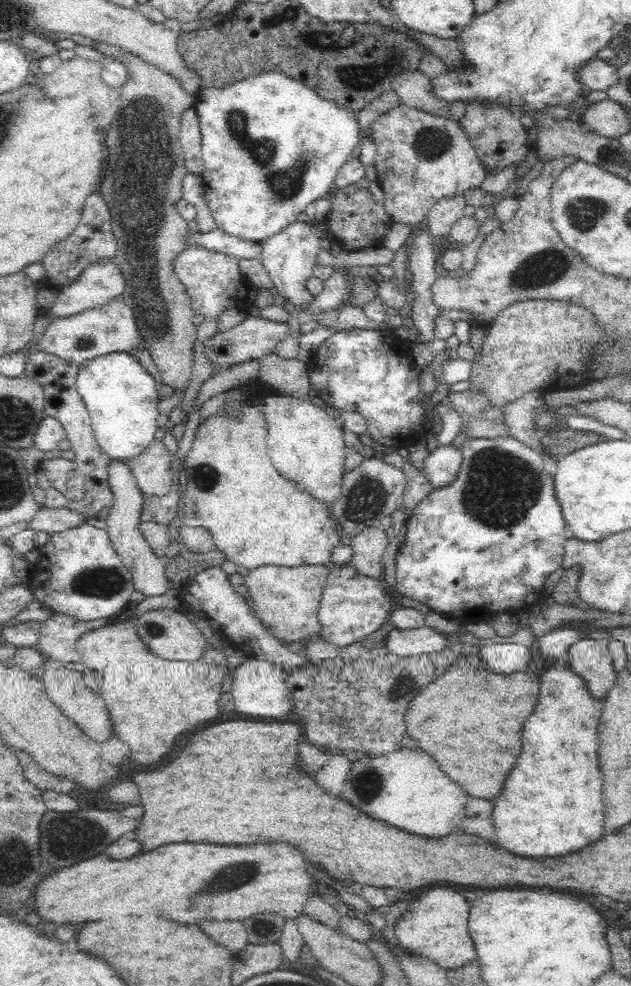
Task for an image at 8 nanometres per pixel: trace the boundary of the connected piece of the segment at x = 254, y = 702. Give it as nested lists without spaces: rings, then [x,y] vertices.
[[[255,657],[246,658],[240,662],[231,674],[232,689],[236,712],[240,714],[254,714],[264,718],[278,718],[288,714],[293,707],[293,700],[288,688],[285,687],[286,672],[280,664]]]

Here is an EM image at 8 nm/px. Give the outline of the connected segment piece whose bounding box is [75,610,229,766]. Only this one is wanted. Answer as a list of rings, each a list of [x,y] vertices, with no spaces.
[[[126,610],[126,620],[88,630],[76,640],[75,645],[81,656],[79,662],[86,669],[83,682],[105,703],[114,737],[128,745],[132,758],[138,764],[146,766],[160,762],[162,756],[174,748],[178,734],[194,730],[200,724],[216,718],[218,700],[223,693],[222,682],[229,672],[224,665],[213,667],[200,660],[189,663],[156,656],[140,635],[136,634],[137,620],[132,610]]]

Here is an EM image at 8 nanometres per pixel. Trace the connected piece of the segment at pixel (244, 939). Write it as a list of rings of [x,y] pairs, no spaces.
[[[228,920],[228,922],[200,922],[202,932],[212,936],[216,942],[220,942],[230,952],[237,953],[249,942],[249,934],[240,920]]]

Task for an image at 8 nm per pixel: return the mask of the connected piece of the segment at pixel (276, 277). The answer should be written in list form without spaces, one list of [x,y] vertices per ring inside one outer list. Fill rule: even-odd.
[[[298,221],[290,223],[289,226],[261,243],[262,258],[260,261],[276,286],[274,292],[288,298],[289,302],[298,309],[306,306],[308,302],[312,302],[312,295],[306,291],[304,286],[306,280],[313,275],[316,258],[324,243],[323,240],[314,235],[314,230],[310,224]]]

